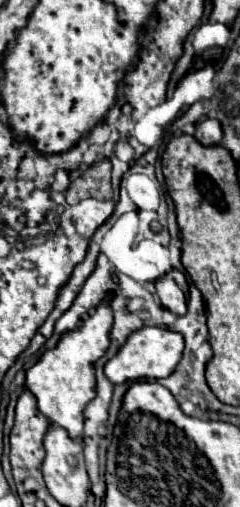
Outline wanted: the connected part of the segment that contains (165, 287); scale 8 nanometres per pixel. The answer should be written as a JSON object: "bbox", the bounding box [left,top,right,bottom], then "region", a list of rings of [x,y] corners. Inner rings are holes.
{"bbox":[156,274,186,316],"region":[[[170,274],[156,280],[156,296],[160,298],[160,304],[166,310],[170,310],[170,312],[174,312],[178,316],[184,316],[186,296],[184,296],[184,292],[180,290],[180,286],[176,284],[176,280]]]}

